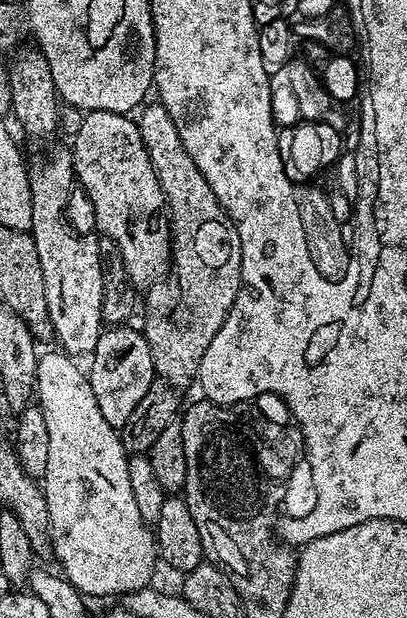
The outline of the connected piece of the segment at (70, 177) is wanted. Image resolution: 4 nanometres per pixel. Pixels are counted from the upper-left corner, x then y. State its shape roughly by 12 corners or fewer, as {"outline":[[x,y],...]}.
{"outline":[[72,152],[28,170],[53,334],[91,355],[103,332],[96,240],[65,218]]}

